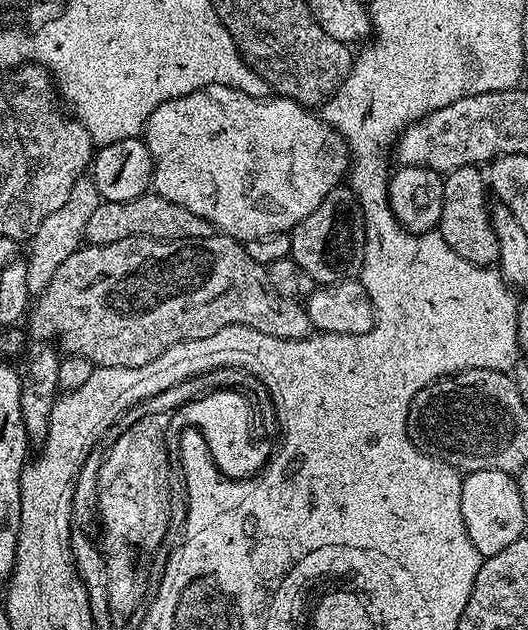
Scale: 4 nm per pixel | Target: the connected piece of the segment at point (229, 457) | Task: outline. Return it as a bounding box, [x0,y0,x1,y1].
[175,391,267,479]

